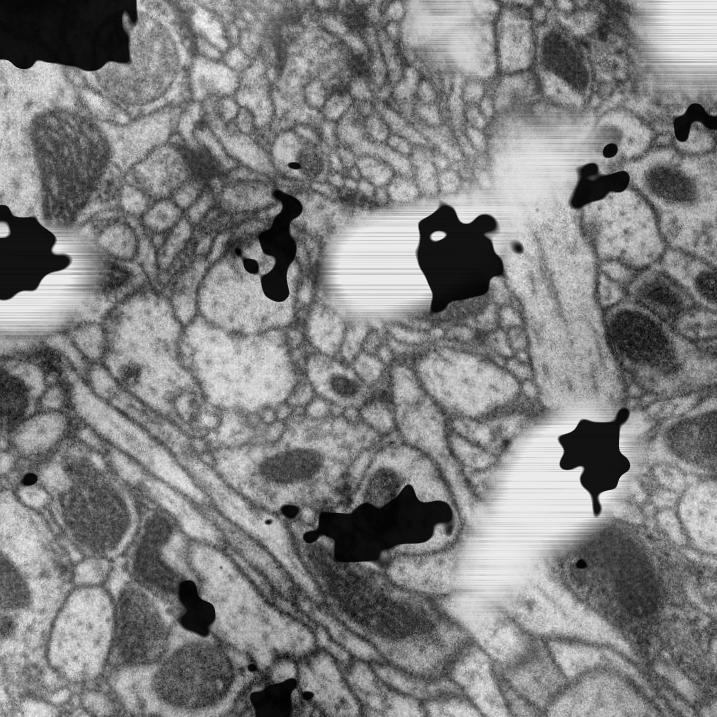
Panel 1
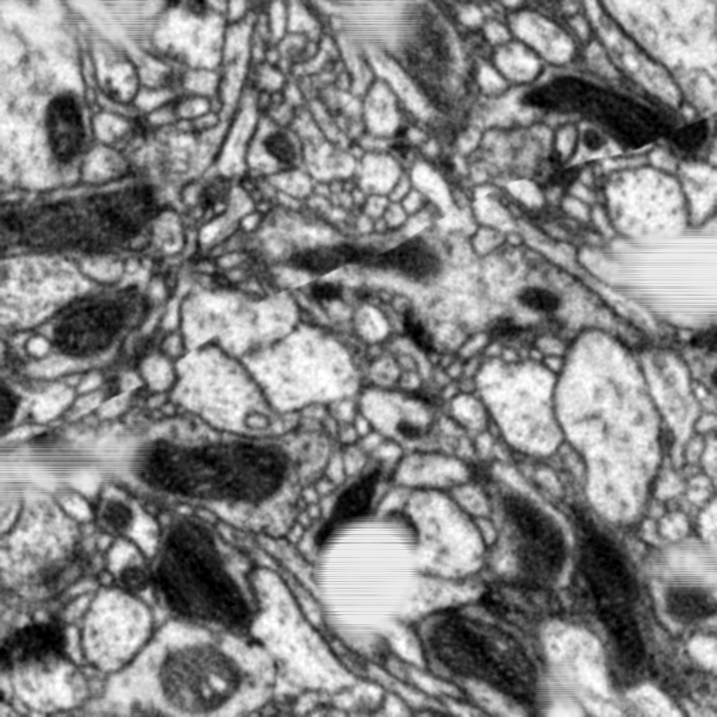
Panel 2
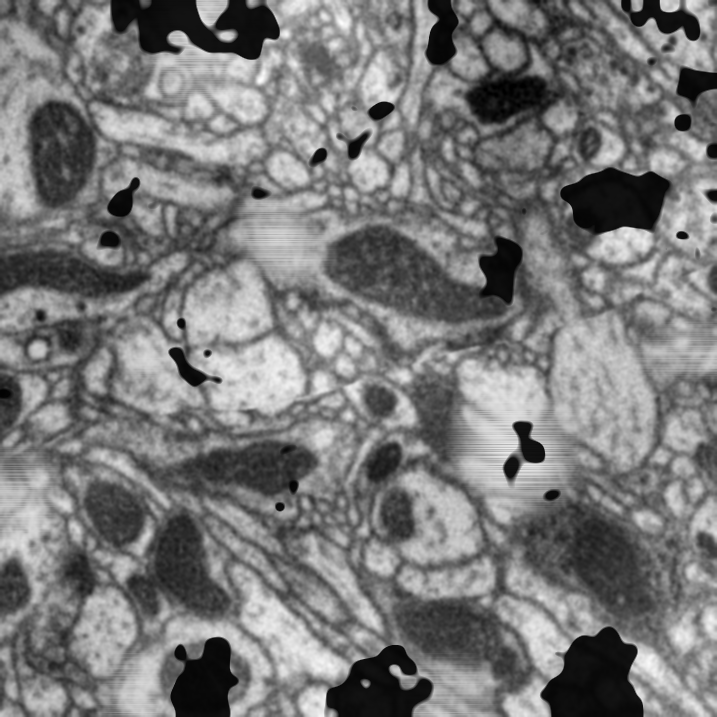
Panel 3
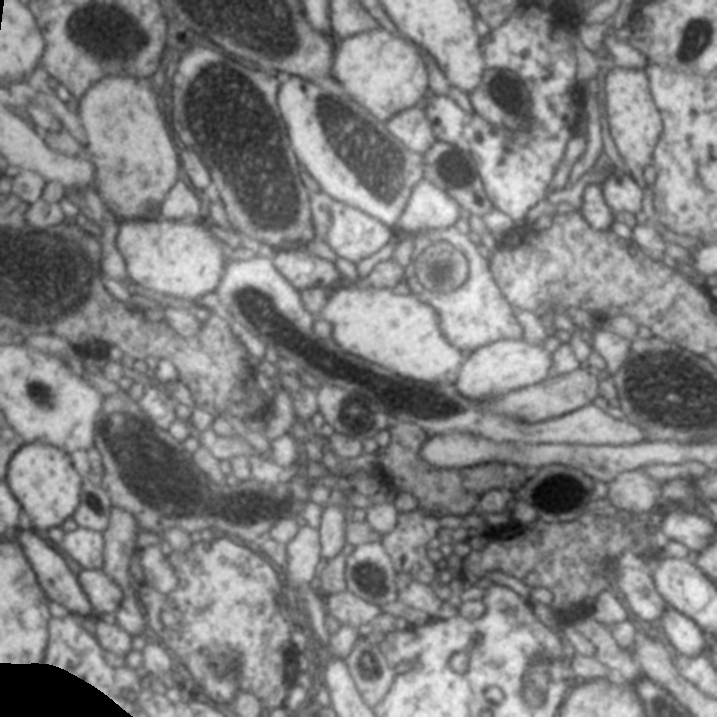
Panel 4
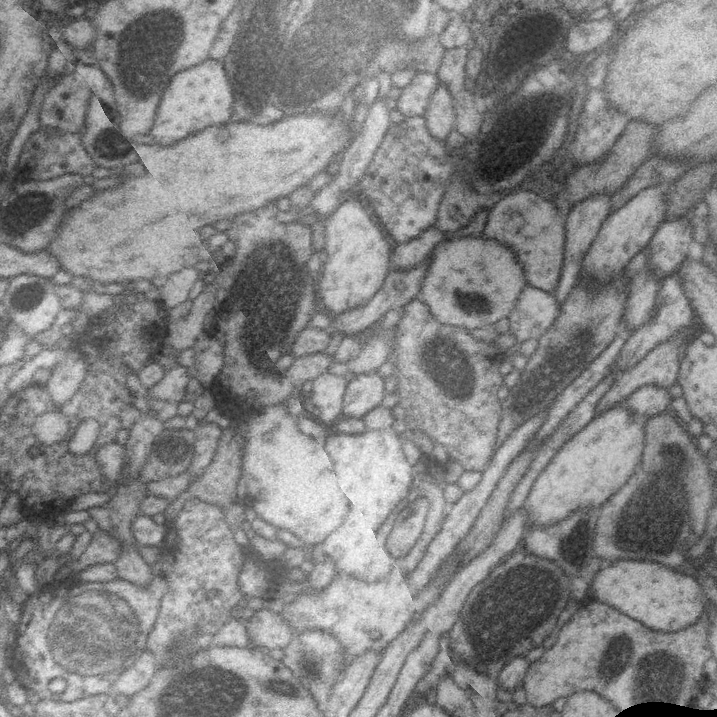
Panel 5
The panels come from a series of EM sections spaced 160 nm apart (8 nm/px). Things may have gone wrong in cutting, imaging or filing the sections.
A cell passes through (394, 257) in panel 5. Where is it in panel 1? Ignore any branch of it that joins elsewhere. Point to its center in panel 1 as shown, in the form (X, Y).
(473, 458)

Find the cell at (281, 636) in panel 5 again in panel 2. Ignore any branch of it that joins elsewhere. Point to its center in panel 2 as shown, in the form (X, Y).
(108, 269)

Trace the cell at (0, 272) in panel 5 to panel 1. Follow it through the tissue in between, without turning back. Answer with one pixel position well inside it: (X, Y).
(515, 32)

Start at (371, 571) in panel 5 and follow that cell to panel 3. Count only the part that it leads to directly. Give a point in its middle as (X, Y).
(242, 382)

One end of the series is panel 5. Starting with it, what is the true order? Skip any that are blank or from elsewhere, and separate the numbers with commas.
5, 1, 3, 2, 4

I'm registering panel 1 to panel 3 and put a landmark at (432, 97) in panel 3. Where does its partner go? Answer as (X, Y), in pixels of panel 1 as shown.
(447, 93)

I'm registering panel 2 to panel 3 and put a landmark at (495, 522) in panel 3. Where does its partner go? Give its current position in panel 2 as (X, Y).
(494, 519)

